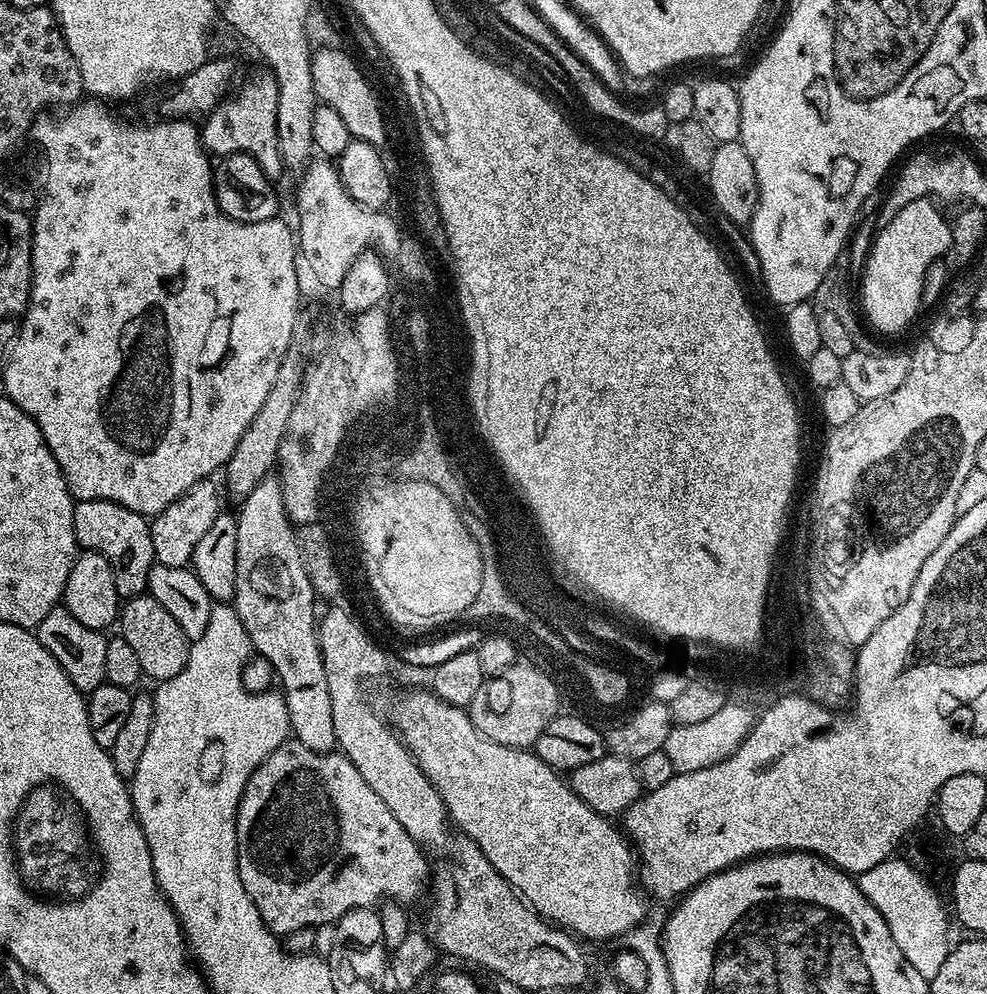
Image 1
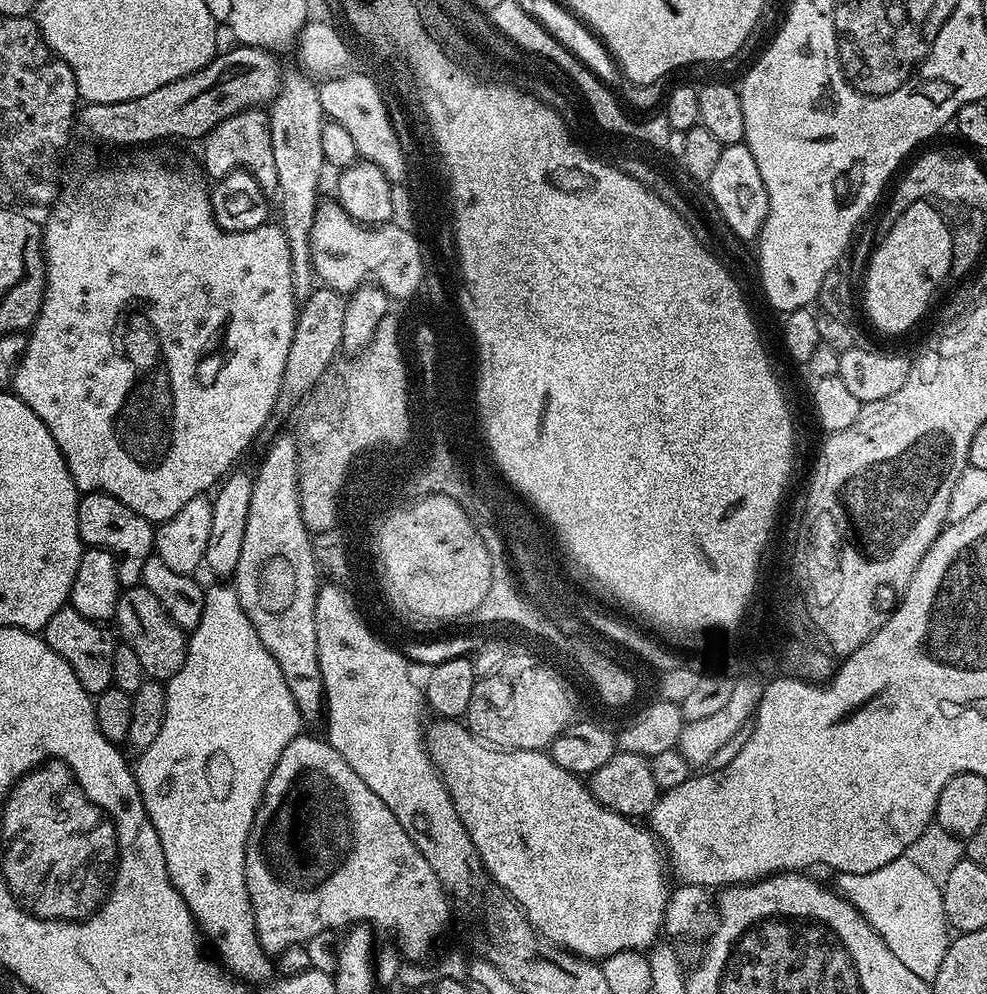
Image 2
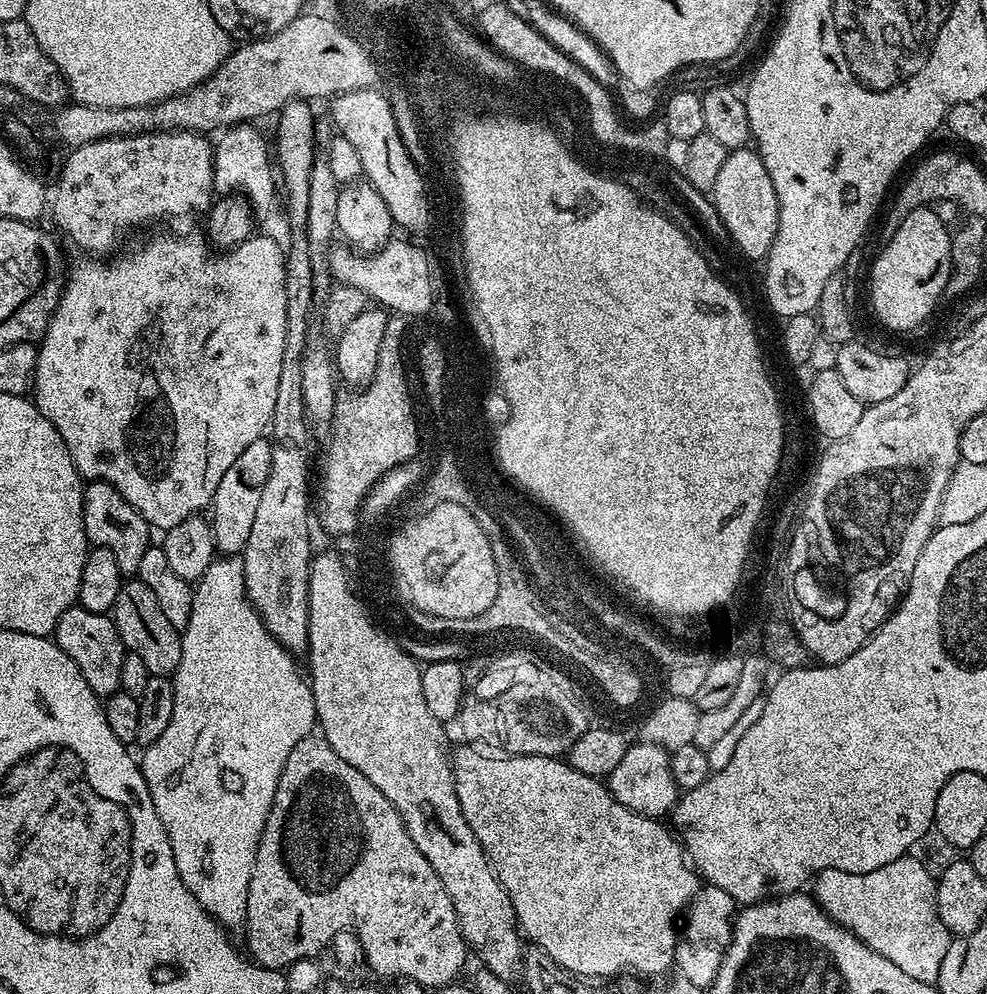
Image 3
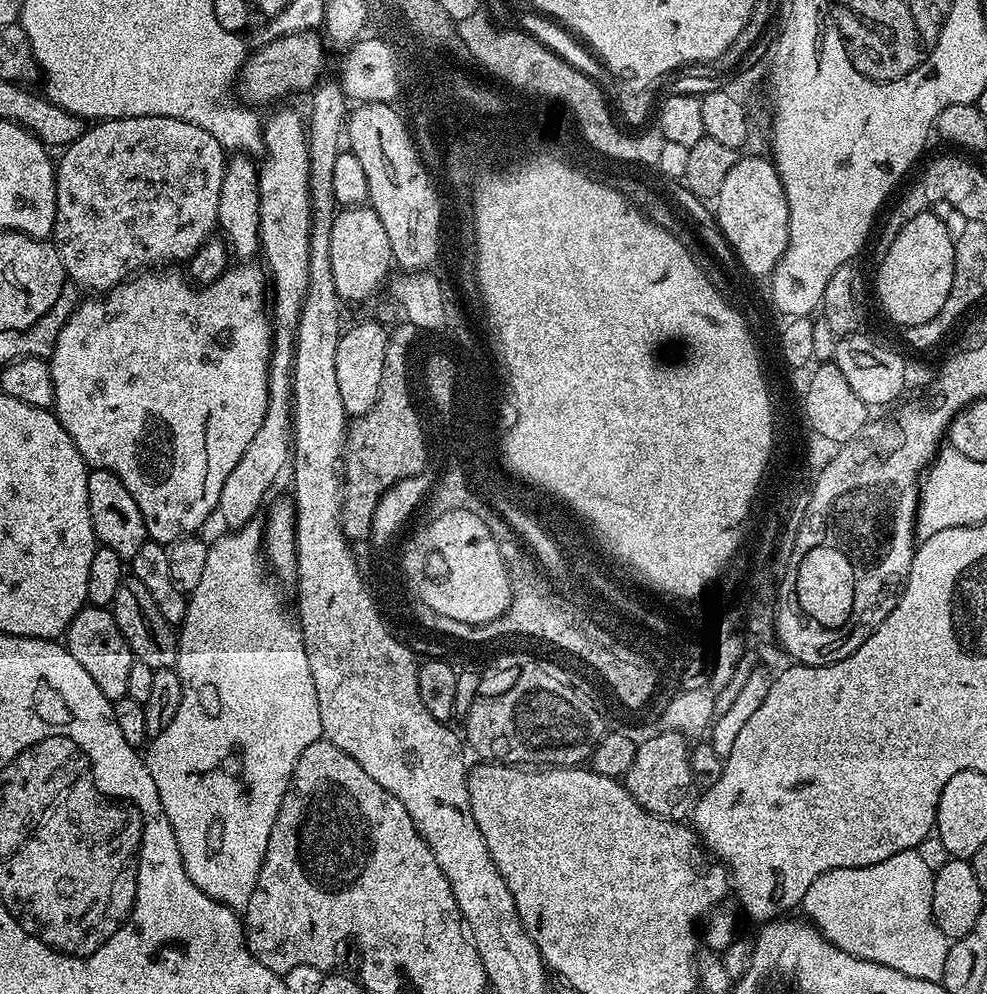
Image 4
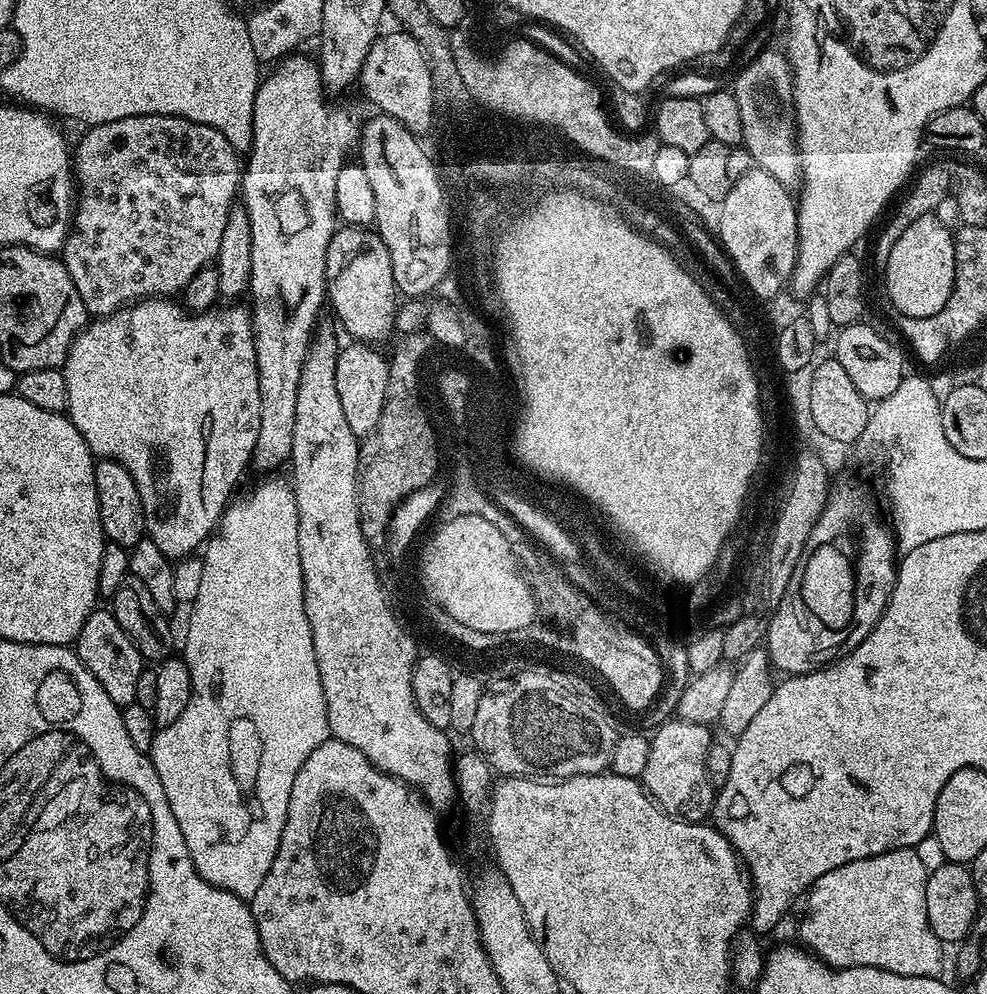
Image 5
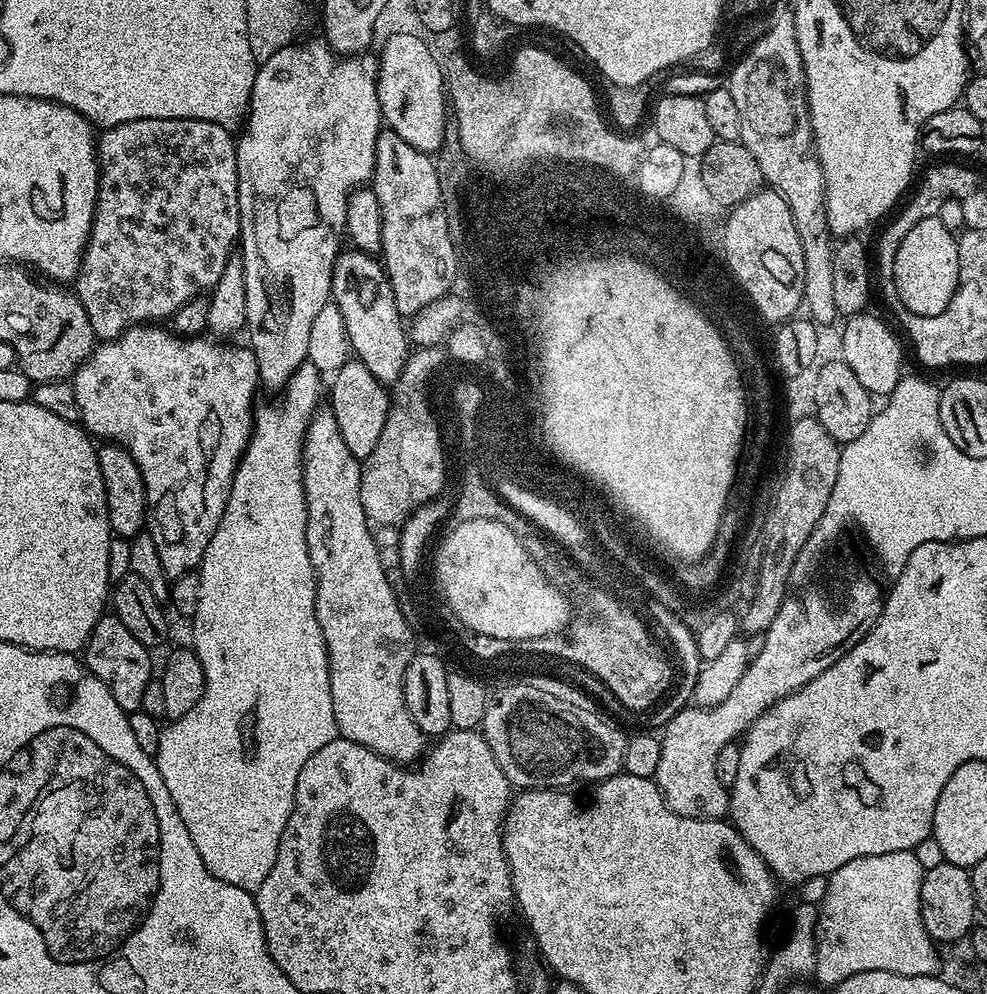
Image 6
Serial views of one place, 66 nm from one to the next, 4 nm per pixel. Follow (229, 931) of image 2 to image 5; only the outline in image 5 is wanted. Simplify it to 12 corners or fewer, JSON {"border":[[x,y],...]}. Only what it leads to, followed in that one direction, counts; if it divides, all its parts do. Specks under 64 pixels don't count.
{"border":[[298,506],[224,509],[150,759],[251,901],[330,738]]}

